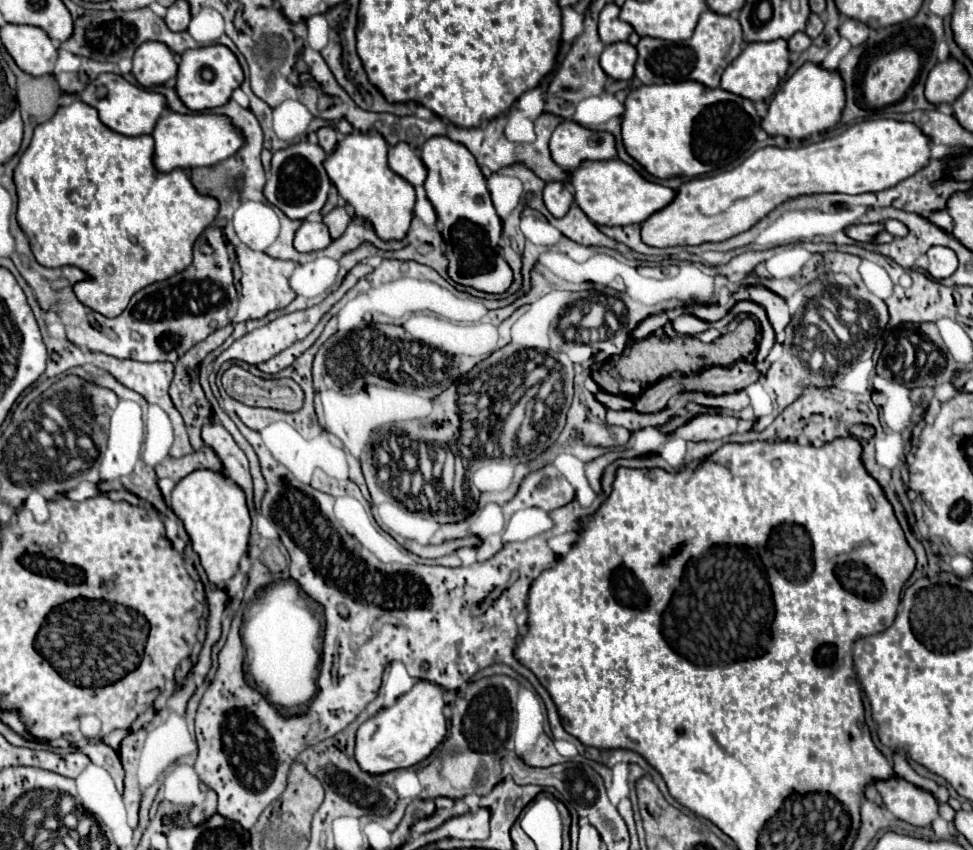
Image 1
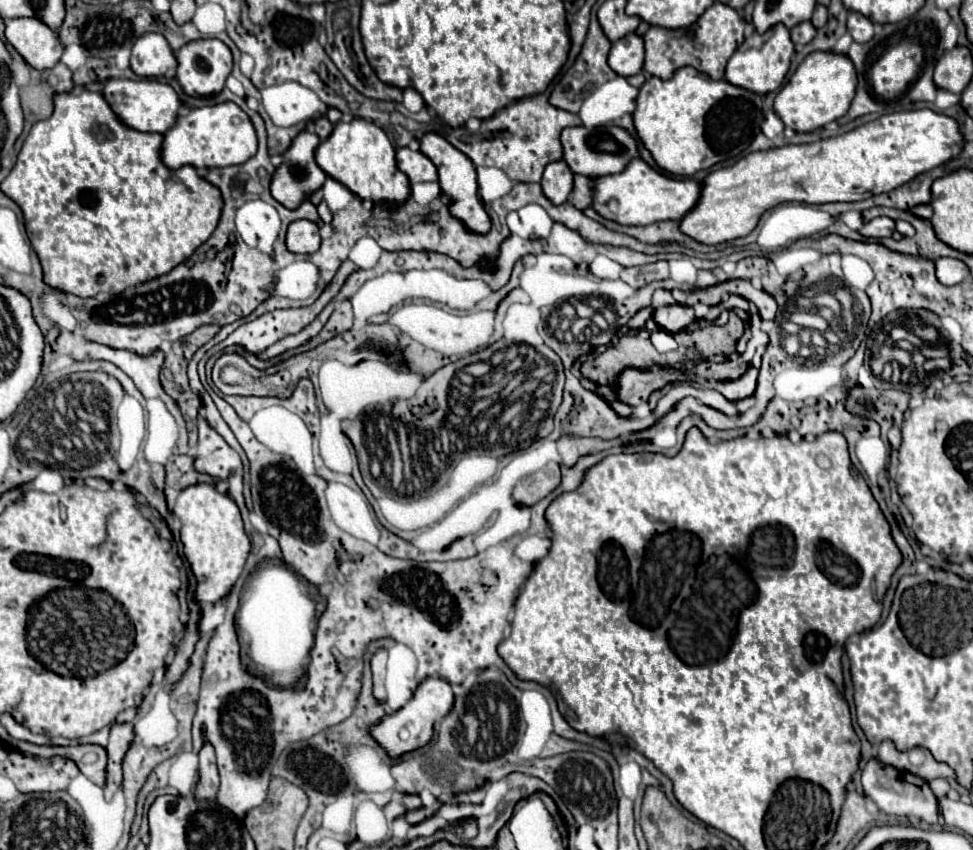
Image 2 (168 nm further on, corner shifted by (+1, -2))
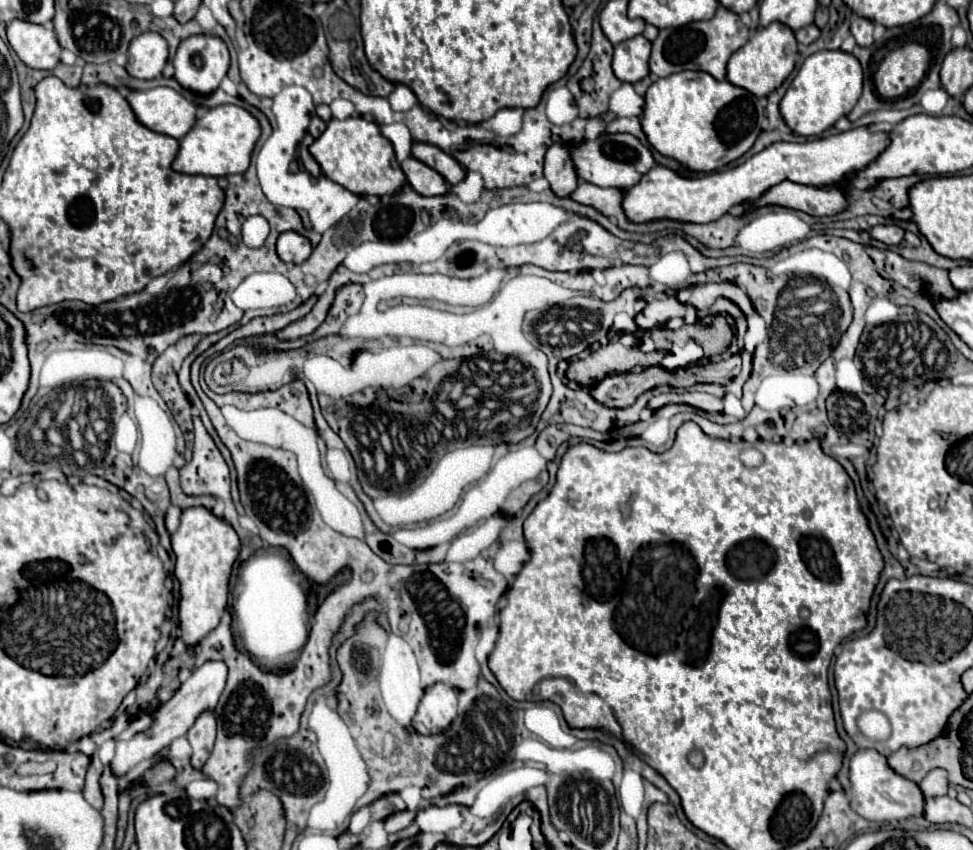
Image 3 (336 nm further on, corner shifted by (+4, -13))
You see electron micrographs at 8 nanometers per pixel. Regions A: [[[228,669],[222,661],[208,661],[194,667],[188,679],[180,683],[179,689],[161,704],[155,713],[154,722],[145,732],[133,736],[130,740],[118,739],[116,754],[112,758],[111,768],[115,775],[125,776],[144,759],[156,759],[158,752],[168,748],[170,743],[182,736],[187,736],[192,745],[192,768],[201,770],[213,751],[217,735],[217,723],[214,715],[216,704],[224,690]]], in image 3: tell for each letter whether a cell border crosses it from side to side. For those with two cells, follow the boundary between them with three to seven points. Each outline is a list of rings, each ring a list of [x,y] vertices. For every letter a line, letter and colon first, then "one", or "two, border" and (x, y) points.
A: two, border (213, 711), (205, 710), (187, 730), (187, 735)

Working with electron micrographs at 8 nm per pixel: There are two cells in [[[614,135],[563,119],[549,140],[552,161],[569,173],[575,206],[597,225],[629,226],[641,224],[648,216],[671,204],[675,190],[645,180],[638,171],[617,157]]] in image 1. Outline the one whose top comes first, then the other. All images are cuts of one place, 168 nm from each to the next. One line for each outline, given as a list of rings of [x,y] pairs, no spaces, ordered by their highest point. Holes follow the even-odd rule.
[[[570,118],[563,119],[549,140],[552,161],[572,172],[584,160],[606,161],[617,158],[614,135],[581,126]]]
[[[612,158],[606,161],[584,160],[569,173],[571,192],[575,206],[597,225],[629,226],[641,224],[648,216],[671,204],[675,190],[660,183],[645,180],[638,171],[622,160]]]

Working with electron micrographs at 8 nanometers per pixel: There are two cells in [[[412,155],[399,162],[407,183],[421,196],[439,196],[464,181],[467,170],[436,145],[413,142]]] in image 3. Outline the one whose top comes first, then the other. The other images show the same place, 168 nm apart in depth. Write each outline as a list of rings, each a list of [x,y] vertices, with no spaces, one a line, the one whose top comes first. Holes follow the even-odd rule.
[[[413,142],[411,148],[411,156],[440,173],[440,176],[443,177],[450,189],[454,185],[458,185],[460,181],[464,181],[467,170],[460,166],[460,163],[451,154],[445,153],[436,145],[423,142]]]
[[[410,156],[399,164],[406,176],[407,183],[419,194],[419,197],[445,195],[446,192],[450,191],[440,173],[425,165],[422,161],[418,161],[415,157]]]

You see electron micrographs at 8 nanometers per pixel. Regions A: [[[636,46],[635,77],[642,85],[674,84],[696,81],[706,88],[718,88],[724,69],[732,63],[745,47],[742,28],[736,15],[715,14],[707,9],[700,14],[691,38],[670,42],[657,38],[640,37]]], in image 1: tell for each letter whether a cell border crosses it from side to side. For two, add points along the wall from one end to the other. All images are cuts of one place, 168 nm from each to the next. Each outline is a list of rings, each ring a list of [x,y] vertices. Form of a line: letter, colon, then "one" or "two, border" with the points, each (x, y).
A: one

